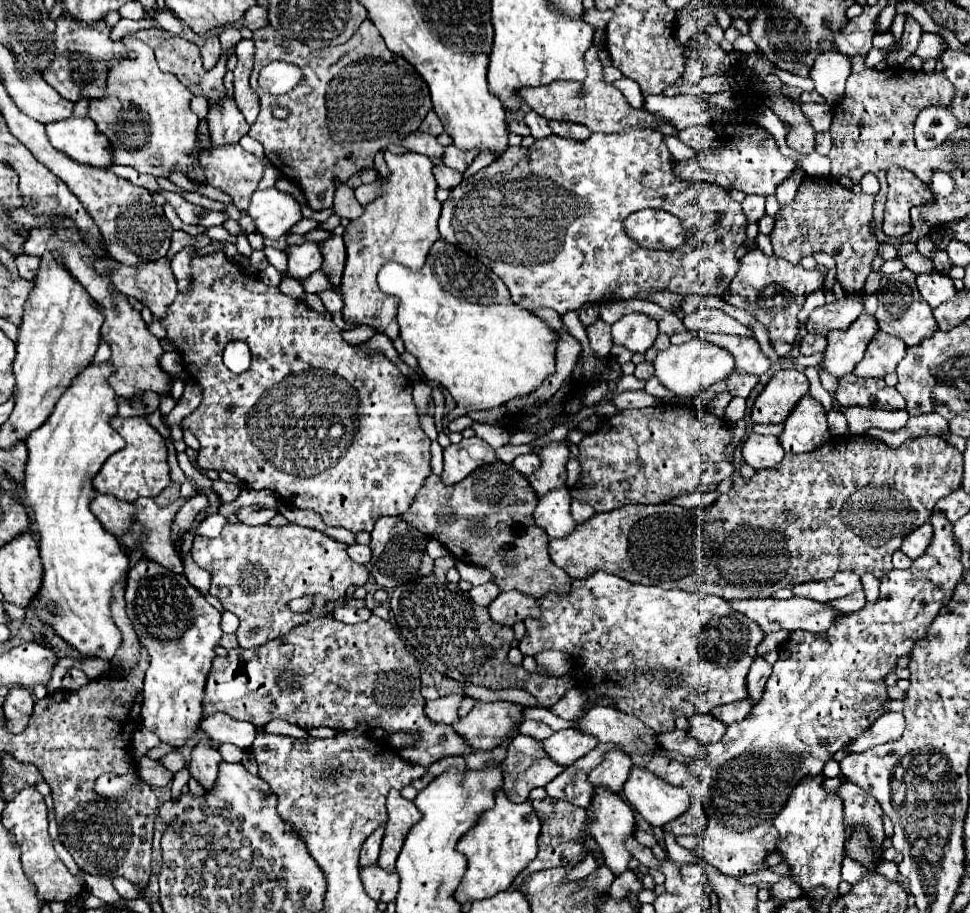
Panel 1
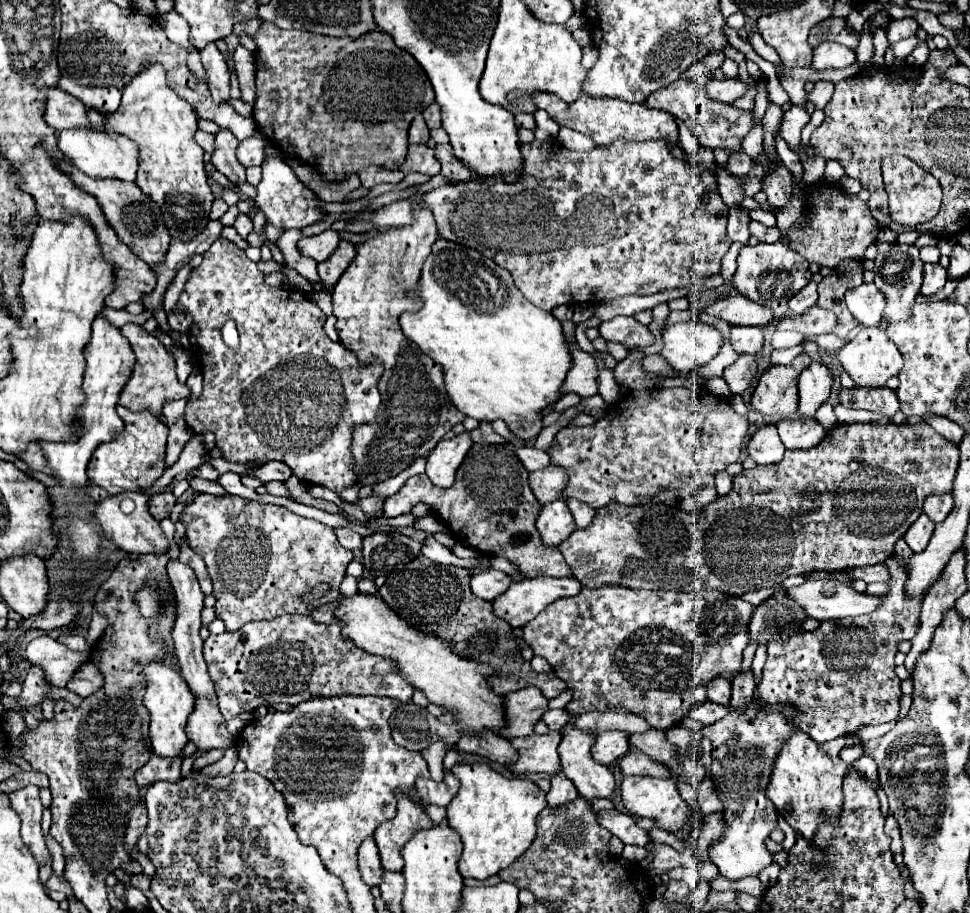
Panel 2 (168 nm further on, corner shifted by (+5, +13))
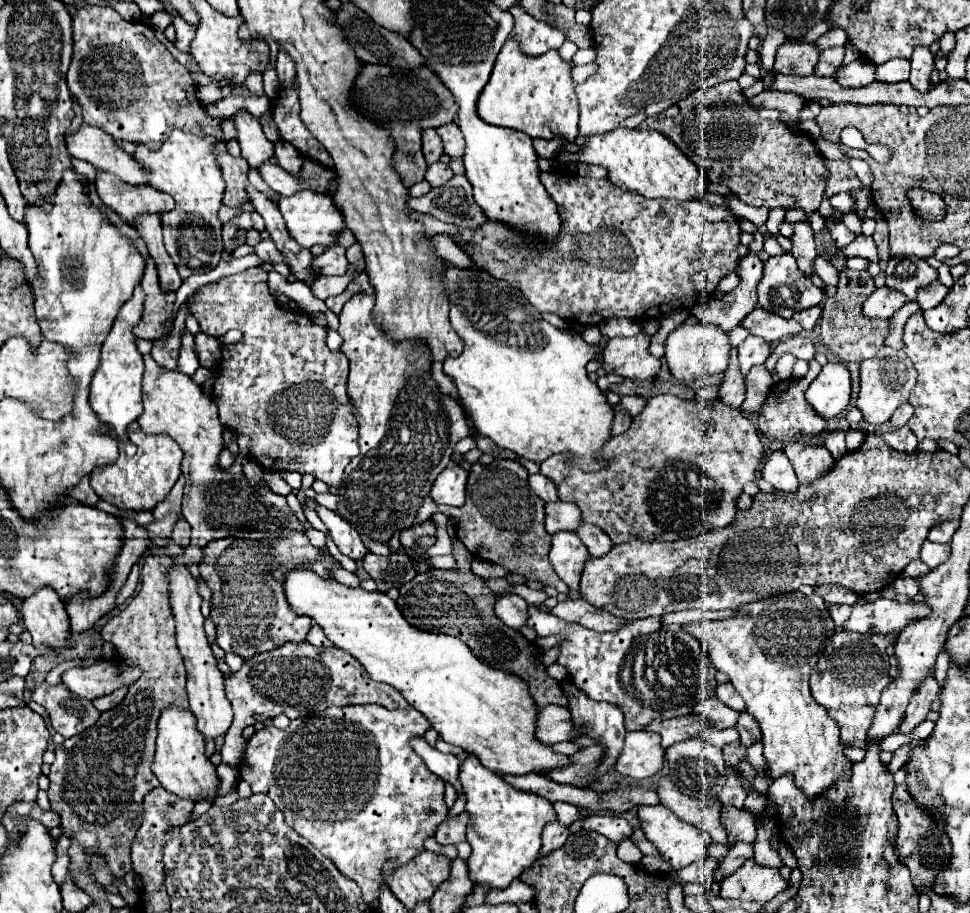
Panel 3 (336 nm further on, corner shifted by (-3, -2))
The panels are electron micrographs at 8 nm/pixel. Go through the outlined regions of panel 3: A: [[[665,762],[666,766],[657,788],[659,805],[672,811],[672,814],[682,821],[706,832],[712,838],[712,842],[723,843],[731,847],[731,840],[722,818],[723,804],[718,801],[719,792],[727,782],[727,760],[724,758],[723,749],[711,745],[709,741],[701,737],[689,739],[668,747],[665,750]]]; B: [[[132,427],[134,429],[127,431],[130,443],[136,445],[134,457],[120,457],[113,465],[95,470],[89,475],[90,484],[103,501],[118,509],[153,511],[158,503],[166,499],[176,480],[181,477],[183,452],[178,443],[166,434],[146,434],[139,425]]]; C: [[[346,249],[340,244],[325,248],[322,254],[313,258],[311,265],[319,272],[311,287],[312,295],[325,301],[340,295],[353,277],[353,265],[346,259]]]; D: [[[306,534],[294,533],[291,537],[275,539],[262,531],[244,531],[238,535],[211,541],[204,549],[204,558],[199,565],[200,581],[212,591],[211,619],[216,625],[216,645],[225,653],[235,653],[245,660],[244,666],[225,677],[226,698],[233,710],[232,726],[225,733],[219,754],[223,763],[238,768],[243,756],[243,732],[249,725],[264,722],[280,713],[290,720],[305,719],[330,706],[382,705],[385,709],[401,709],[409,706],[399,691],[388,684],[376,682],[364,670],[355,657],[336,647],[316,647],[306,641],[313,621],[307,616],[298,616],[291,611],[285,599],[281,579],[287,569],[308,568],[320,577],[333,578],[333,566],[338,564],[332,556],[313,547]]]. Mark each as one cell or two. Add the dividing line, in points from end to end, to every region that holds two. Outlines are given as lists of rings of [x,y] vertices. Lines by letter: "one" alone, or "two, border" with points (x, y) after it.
A: two, border (662, 774), (686, 795), (706, 801), (717, 800)
B: one
C: two, border (349, 264), (344, 274), (319, 275)
D: two, border (305, 640), (286, 642), (275, 649), (262, 651), (245, 660)

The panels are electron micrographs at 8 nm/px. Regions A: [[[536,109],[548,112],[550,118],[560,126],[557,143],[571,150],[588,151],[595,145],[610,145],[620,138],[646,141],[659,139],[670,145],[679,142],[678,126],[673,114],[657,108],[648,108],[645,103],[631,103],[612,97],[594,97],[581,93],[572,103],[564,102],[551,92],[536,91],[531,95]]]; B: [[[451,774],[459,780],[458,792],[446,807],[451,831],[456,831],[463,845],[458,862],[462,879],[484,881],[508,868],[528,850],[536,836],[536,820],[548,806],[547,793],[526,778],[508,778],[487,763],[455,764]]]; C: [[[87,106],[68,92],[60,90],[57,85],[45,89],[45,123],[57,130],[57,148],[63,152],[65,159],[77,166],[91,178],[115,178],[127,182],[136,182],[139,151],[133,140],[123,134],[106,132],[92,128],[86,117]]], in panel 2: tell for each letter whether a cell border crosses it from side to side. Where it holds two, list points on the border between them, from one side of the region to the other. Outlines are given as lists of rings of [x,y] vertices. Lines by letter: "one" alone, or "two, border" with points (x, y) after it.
A: two, border (560, 126), (564, 125), (586, 133), (595, 144)
B: one
C: two, border (89, 125), (61, 128), (57, 131)

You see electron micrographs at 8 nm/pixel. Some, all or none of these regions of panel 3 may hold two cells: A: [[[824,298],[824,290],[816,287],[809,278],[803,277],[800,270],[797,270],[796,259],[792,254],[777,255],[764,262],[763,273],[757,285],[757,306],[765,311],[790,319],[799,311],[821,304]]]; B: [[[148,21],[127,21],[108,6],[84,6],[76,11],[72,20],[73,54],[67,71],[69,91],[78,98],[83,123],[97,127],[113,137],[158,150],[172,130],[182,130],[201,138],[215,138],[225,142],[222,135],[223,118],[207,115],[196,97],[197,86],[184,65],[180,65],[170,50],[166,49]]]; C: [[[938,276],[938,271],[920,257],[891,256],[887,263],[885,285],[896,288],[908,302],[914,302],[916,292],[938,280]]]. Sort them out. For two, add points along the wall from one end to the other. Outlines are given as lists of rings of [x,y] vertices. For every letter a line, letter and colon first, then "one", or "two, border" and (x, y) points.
A: one
B: one
C: one

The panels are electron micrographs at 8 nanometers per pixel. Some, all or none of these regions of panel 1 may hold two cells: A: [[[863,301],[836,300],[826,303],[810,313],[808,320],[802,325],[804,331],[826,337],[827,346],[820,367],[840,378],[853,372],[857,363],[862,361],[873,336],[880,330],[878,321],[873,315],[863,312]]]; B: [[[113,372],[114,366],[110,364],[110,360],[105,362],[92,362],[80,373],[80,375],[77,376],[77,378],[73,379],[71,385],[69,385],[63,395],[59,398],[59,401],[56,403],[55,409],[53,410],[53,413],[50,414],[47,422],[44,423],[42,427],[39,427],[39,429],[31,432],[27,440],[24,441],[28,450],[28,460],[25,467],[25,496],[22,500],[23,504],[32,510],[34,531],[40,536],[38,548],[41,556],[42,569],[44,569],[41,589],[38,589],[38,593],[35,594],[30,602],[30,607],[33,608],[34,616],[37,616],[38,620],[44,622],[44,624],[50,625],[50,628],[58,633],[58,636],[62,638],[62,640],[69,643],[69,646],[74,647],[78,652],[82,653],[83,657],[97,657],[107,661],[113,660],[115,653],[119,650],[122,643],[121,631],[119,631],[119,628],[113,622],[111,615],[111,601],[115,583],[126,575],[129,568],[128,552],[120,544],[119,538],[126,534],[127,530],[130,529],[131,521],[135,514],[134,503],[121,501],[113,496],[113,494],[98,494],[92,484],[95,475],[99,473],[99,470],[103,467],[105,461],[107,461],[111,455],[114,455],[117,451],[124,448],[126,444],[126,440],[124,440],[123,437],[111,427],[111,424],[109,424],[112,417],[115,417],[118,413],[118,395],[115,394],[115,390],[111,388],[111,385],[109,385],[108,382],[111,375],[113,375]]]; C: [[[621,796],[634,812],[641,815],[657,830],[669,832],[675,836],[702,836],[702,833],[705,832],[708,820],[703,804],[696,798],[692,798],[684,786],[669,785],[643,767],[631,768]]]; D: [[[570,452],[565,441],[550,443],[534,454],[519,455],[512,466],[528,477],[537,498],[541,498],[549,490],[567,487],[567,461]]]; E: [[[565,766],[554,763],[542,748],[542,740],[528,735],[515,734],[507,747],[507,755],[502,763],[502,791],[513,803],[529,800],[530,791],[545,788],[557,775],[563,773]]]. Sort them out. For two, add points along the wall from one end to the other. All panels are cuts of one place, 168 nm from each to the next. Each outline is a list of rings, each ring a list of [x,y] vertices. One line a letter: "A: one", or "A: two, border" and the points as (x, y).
A: two, border (862, 311), (846, 329), (831, 330), (826, 336)
B: two, border (97, 493), (89, 502), (89, 508), (99, 523), (118, 539)
C: two, border (691, 797), (688, 808), (675, 819), (669, 821), (662, 830)
D: two, border (536, 453), (541, 463), (528, 478)
E: one

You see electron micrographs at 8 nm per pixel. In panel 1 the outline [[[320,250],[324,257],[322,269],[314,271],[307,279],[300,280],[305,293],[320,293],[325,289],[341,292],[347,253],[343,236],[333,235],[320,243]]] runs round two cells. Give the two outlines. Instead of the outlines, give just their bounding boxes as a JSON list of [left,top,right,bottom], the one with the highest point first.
[[320,235,347,287],[300,269,341,293]]

